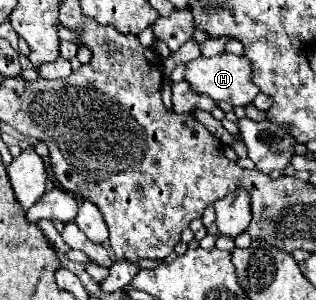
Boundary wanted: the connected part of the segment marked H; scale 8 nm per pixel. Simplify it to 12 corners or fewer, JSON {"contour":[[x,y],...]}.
{"contour":[[234,54],[186,62],[184,78],[216,104],[246,106],[260,92]]}

